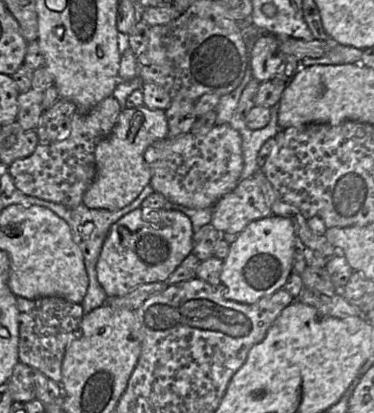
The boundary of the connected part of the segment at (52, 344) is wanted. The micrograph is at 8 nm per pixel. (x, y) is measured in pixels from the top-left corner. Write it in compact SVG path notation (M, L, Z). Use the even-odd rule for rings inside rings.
M56 296L34 300L16 297L16 302L19 312L19 362L39 370L48 379L60 384L66 346L84 316L81 303L72 303Z

